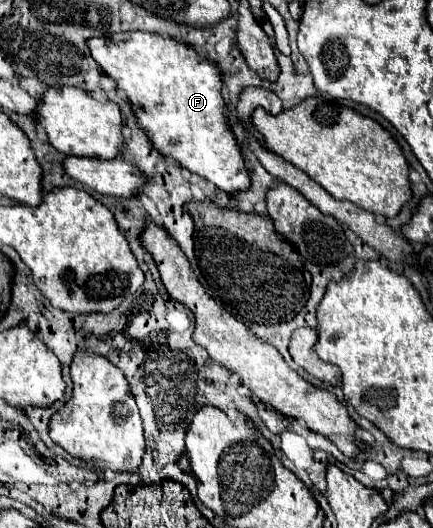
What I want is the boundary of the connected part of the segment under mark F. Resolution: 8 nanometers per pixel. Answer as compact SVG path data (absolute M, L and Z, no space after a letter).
M135 31L129 41L115 43L111 39L89 39L87 45L99 67L117 81L117 89L127 93L139 123L149 133L151 143L161 155L175 159L177 163L181 163L181 167L205 177L225 193L247 191L251 187L251 177L245 169L245 159L241 155L241 149L231 127L225 121L221 71L207 57L199 55L193 47L179 43L171 37L161 37L145 31Z

